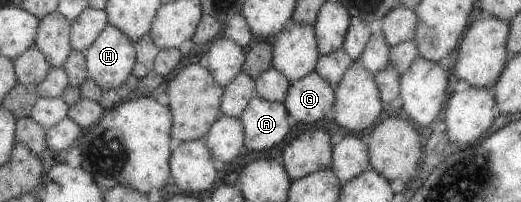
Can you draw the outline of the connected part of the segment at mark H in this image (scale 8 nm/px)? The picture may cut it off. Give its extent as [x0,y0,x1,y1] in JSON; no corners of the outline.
[83,24,134,91]

